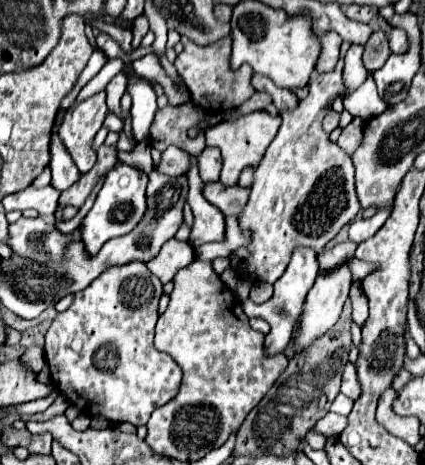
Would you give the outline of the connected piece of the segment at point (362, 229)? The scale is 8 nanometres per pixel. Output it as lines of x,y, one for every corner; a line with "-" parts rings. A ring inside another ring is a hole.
382,207
370,219
354,219
350,223
350,231
348,231
350,233
350,239
354,243
360,243
360,241
376,235
376,231
386,223
386,219
390,217
390,213
392,213
392,207

